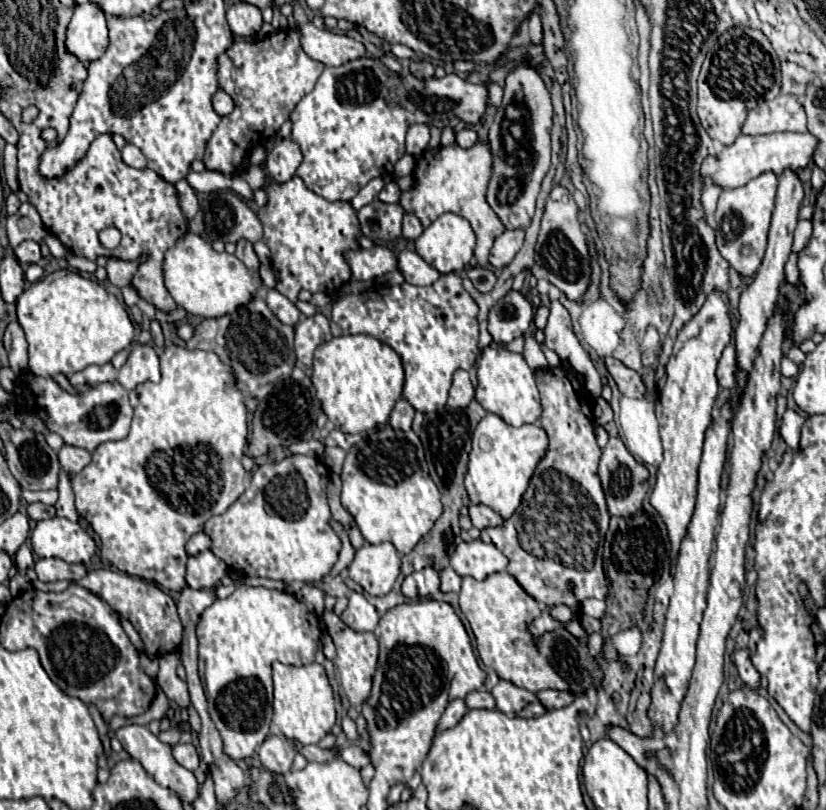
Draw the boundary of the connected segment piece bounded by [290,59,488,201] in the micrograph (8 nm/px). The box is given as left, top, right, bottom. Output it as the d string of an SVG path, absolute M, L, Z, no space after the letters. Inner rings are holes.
M358 59L348 61L340 67L326 67L314 87L312 93L308 93L292 111L292 139L300 145L304 161L298 167L298 177L302 177L310 191L324 197L326 201L350 201L370 179L392 175L394 165L398 159L406 153L404 137L410 125L414 123L446 123L454 119L462 119L466 125L476 125L486 117L488 109L488 87L486 85L474 85L458 75L446 75L442 79L416 79L412 75L398 77L396 73L390 73L390 69L380 59ZM368 73L374 77L374 87L366 91L366 83L362 85L362 75Z

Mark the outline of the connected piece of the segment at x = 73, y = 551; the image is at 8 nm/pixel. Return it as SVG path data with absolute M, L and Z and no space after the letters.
M64 517L38 521L30 541L36 557L58 557L68 563L90 563L96 551L94 539L78 523Z

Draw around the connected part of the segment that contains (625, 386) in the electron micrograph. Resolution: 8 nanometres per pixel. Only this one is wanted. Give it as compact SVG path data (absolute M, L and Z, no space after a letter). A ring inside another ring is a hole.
M602 357L602 361L604 361L604 367L612 375L612 379L616 381L616 385L618 385L618 389L624 397L636 397L636 399L644 397L646 387L644 387L644 383L642 383L642 379L638 377L636 371L624 367L614 357Z

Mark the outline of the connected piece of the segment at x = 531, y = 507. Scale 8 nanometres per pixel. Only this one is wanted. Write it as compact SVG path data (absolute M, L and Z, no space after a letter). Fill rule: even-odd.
M566 367L538 371L536 383L544 409L542 425L550 441L548 453L540 461L514 517L504 521L504 527L482 529L482 541L494 543L510 559L508 573L514 575L524 591L540 605L566 603L570 609L576 609L584 599L604 599L608 593L602 569L602 541L610 515L606 513L606 499L596 473L602 451L596 445L592 429L594 399L582 381ZM550 541L558 543L556 549L560 553L554 549L554 555L558 555L560 561L542 558L548 555L546 545Z

